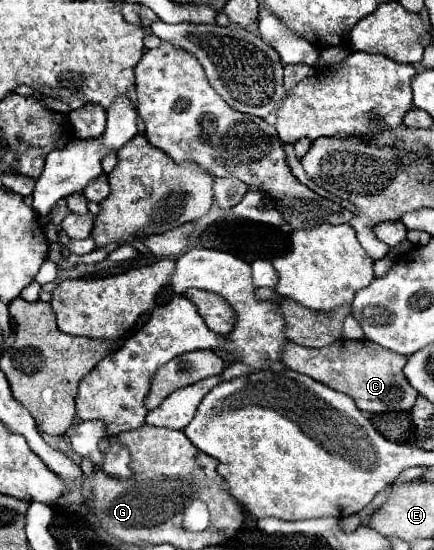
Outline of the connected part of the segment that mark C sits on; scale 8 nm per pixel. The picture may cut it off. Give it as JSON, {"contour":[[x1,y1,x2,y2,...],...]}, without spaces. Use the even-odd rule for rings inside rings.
{"contour":[[337,340,325,348,303,348,289,342,283,350,283,364,287,368,307,374,347,396,353,396,357,408,371,414,413,408,417,392,403,374,405,362,405,356,399,356,397,352,391,352,371,340]]}

